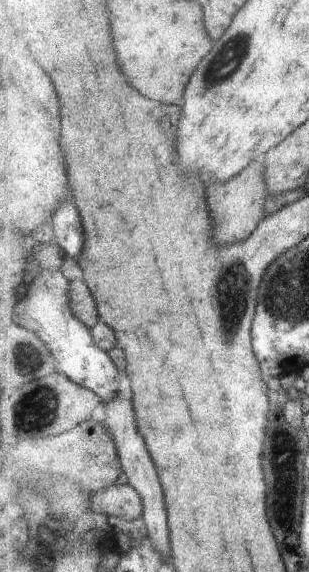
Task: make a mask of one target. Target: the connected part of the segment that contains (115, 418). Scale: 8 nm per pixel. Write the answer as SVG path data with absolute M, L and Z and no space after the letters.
M117 396L111 402L105 402L106 415L105 421L108 430L113 428L113 436L116 440L117 450L121 458L121 464L124 472L127 474L129 484L132 485L139 493L144 504L143 517L148 527L149 539L157 550L165 556L171 556L171 528L169 528L169 514L167 514L167 500L165 500L165 490L161 486L159 480L159 472L157 466L149 454L149 448L145 444L145 438L139 434L139 426L137 426L137 414L133 399L127 396Z

